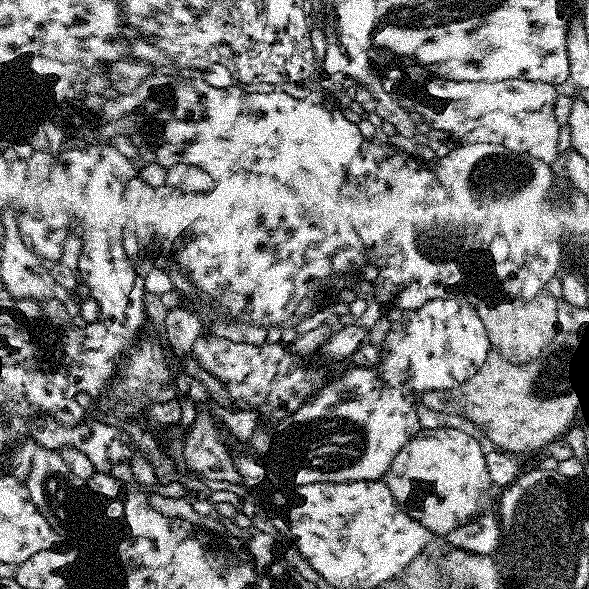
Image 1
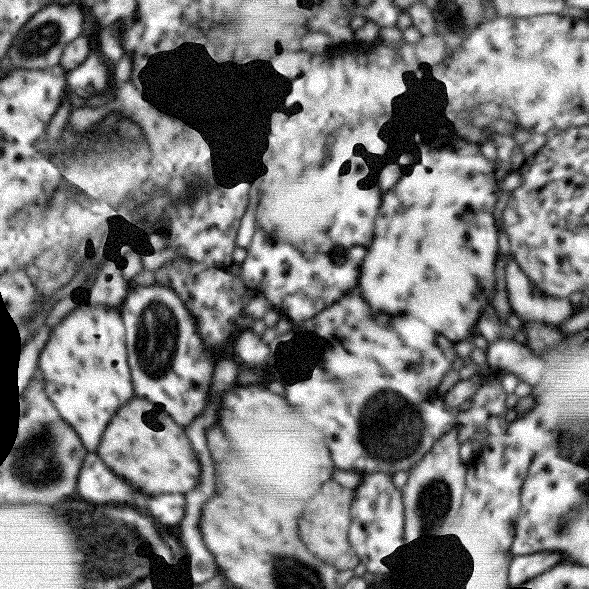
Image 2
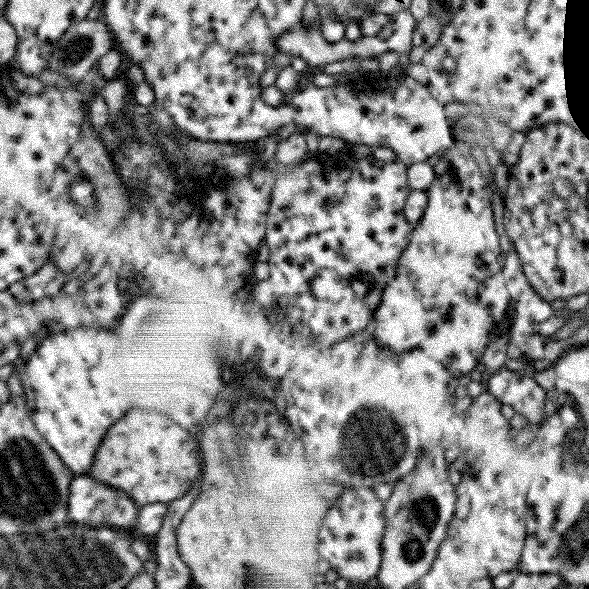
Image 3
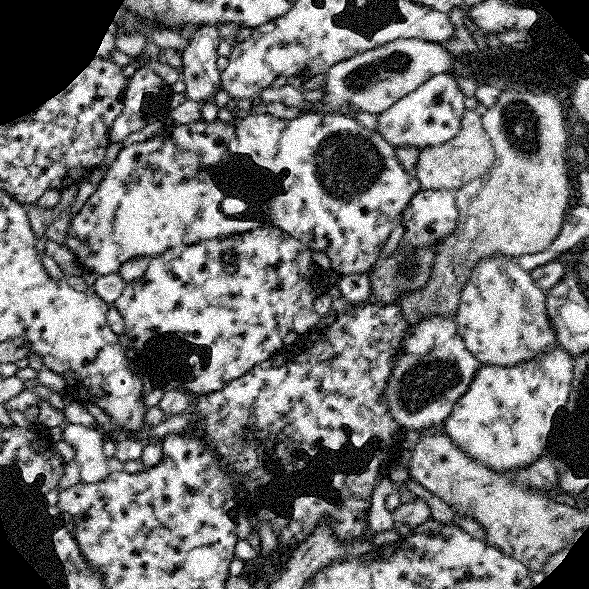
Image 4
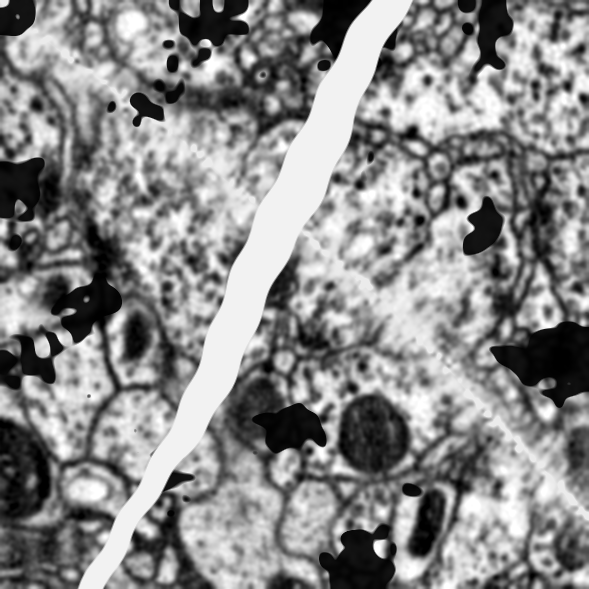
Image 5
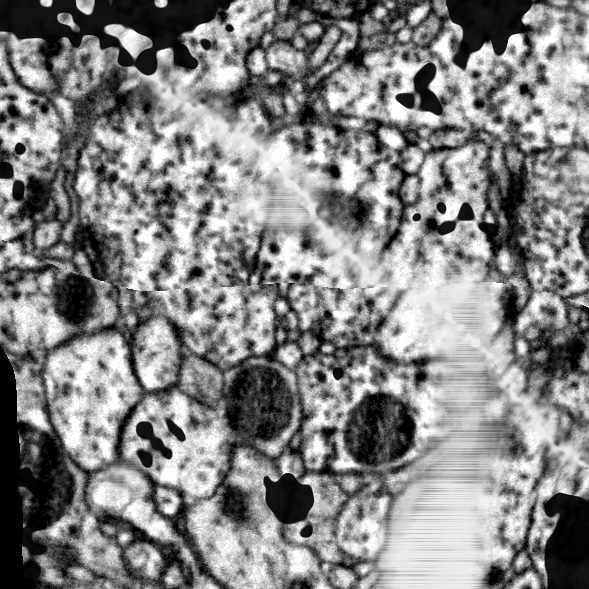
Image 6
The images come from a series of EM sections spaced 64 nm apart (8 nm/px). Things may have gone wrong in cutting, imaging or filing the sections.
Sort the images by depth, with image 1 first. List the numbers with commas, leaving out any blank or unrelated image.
1, 2, 3, 4, 5, 6

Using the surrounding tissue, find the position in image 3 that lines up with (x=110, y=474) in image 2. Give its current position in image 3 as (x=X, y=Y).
(x=96, y=493)

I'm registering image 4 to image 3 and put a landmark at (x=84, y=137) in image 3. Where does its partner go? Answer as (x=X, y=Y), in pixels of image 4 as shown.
(x=312, y=561)

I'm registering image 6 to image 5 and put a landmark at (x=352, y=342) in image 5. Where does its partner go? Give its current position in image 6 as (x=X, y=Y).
(x=358, y=338)

